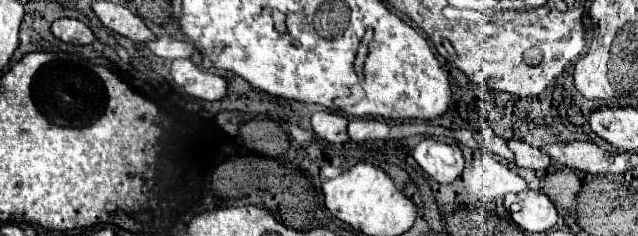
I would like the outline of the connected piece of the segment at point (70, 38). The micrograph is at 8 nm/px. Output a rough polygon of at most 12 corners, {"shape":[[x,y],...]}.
{"shape":[[74,18],[52,24],[56,38],[90,44],[92,30]]}

